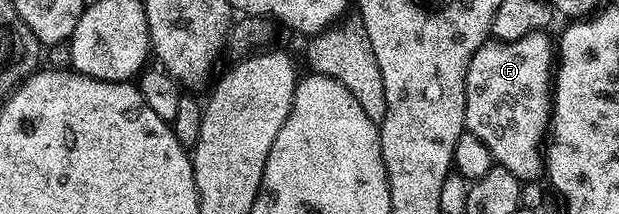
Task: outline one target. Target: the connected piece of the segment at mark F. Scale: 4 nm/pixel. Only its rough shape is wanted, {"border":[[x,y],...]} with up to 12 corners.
{"border":[[483,43],[466,69],[467,134],[541,178],[554,43]]}

